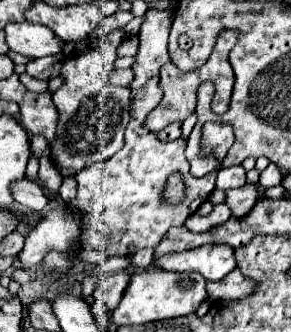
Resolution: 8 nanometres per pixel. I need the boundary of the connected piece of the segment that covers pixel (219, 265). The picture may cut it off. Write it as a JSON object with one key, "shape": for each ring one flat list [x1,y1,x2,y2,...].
{"shape":[[200,246,194,250,184,250,176,254,166,254,156,262,164,270,176,270,176,272,198,272,206,280,222,280,228,272,236,268,234,248,230,246]]}

